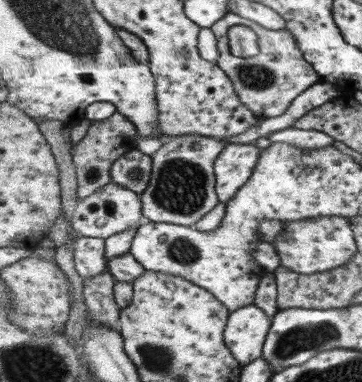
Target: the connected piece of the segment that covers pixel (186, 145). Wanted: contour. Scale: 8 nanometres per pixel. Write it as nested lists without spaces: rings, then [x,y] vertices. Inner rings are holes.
[[[182,134],[164,141],[153,158],[151,184],[141,195],[144,220],[193,226],[219,205],[215,161],[227,147],[226,139],[199,134]]]

